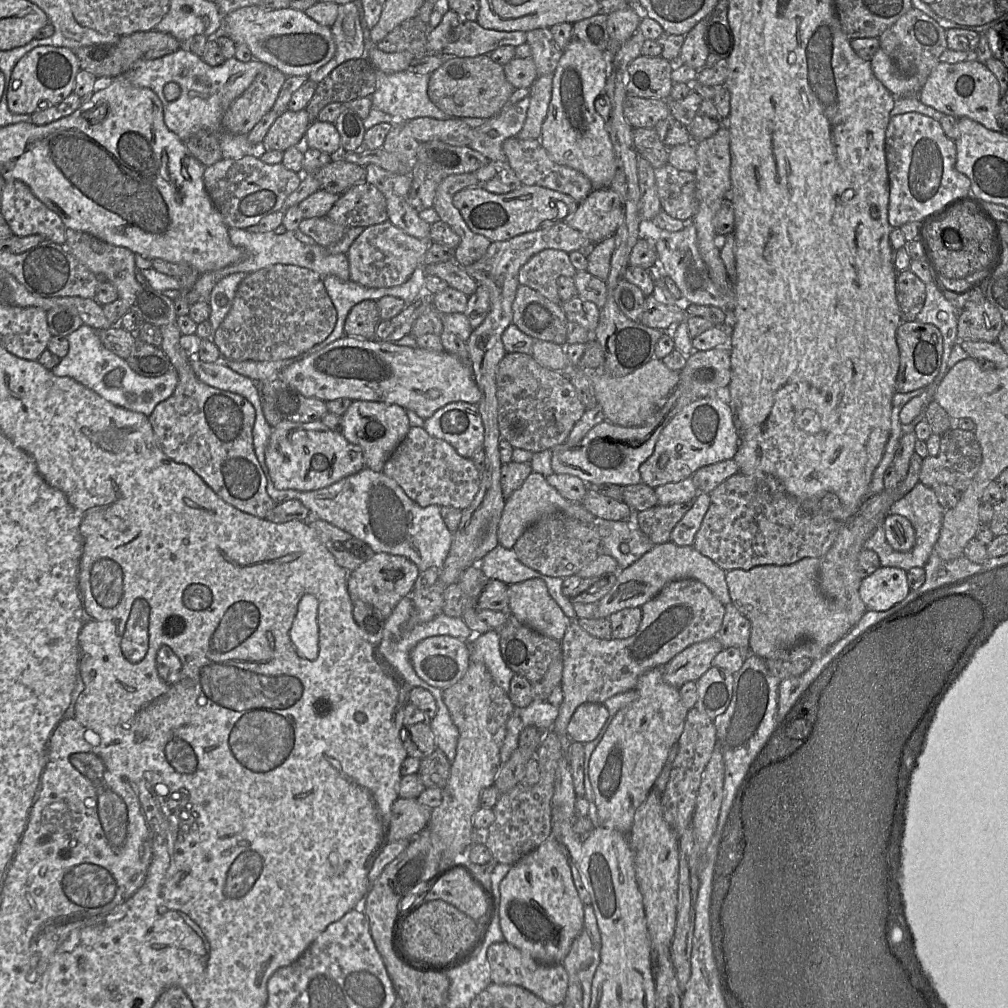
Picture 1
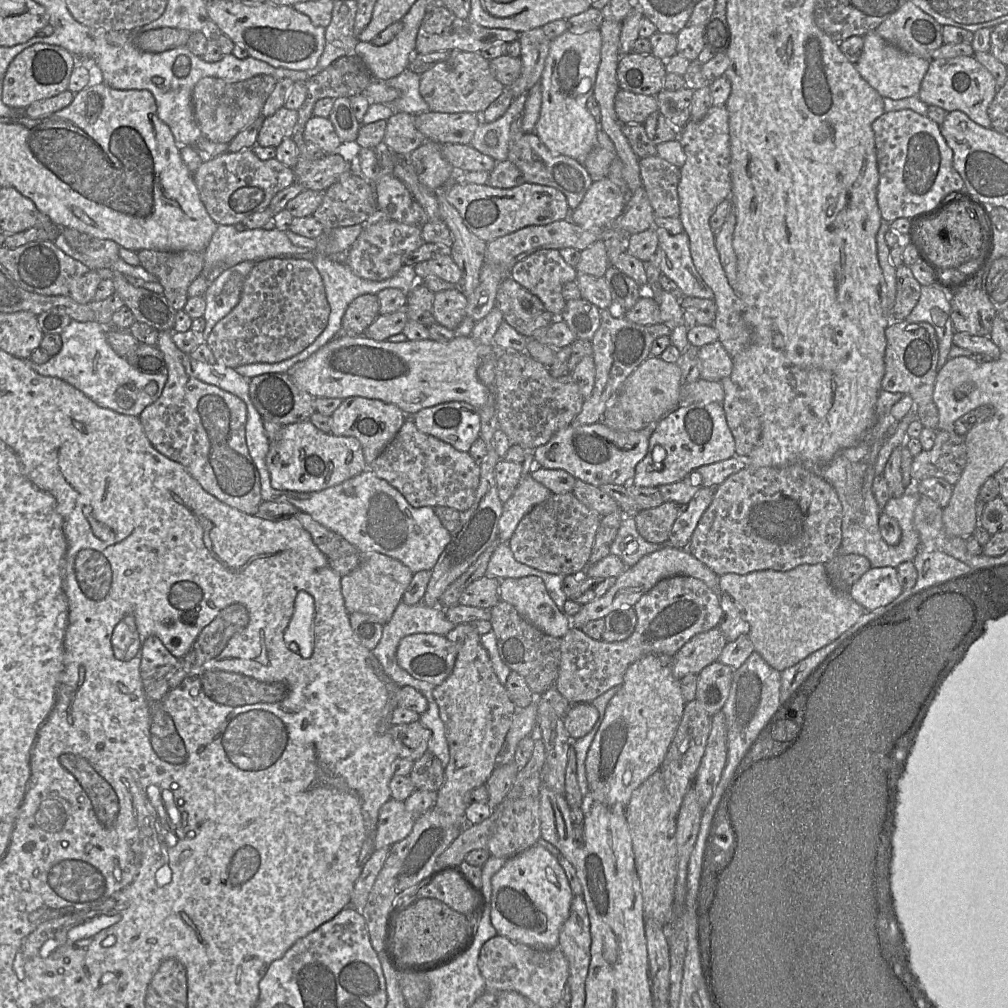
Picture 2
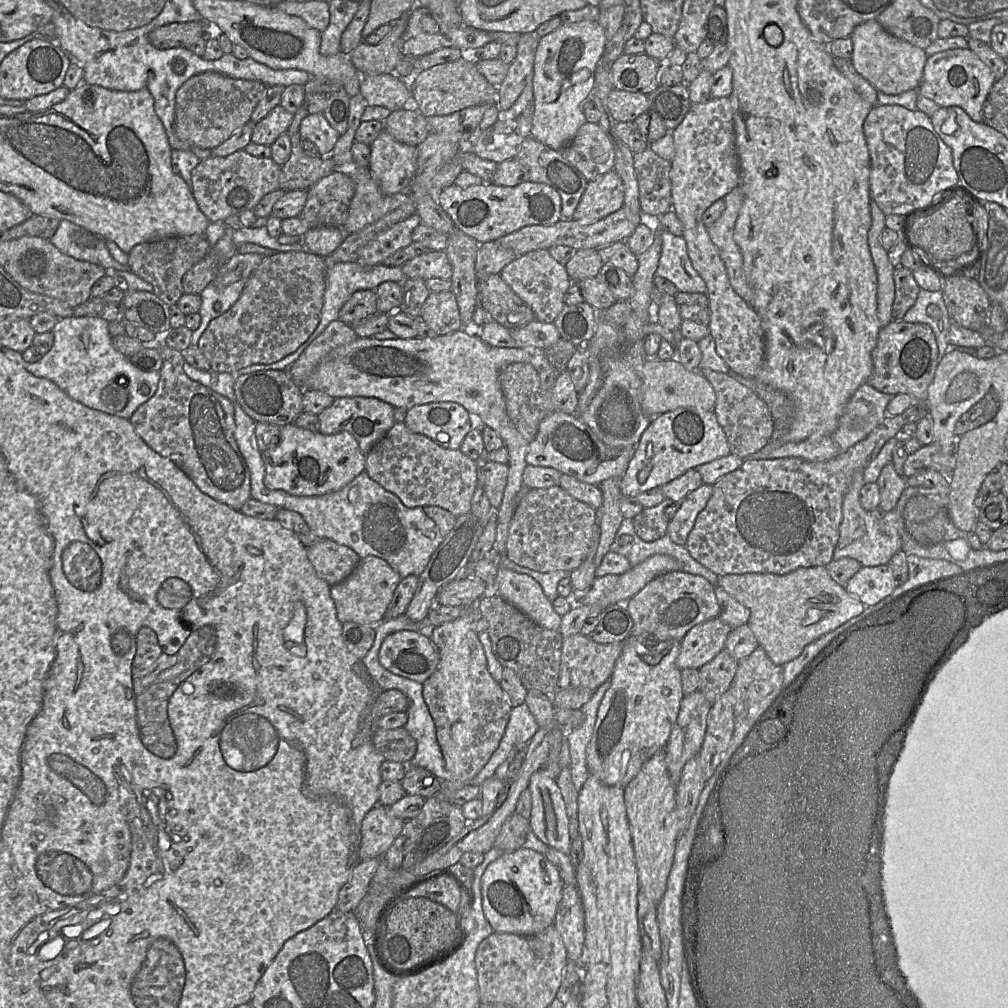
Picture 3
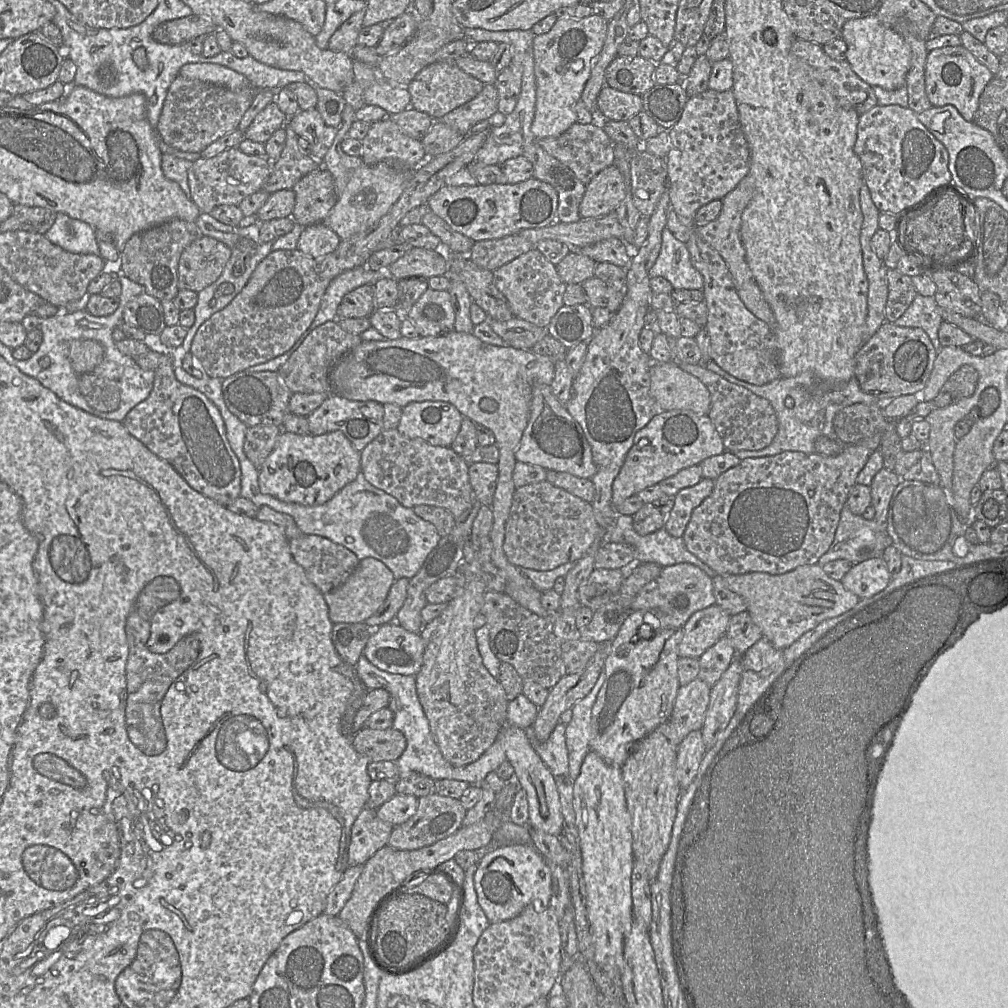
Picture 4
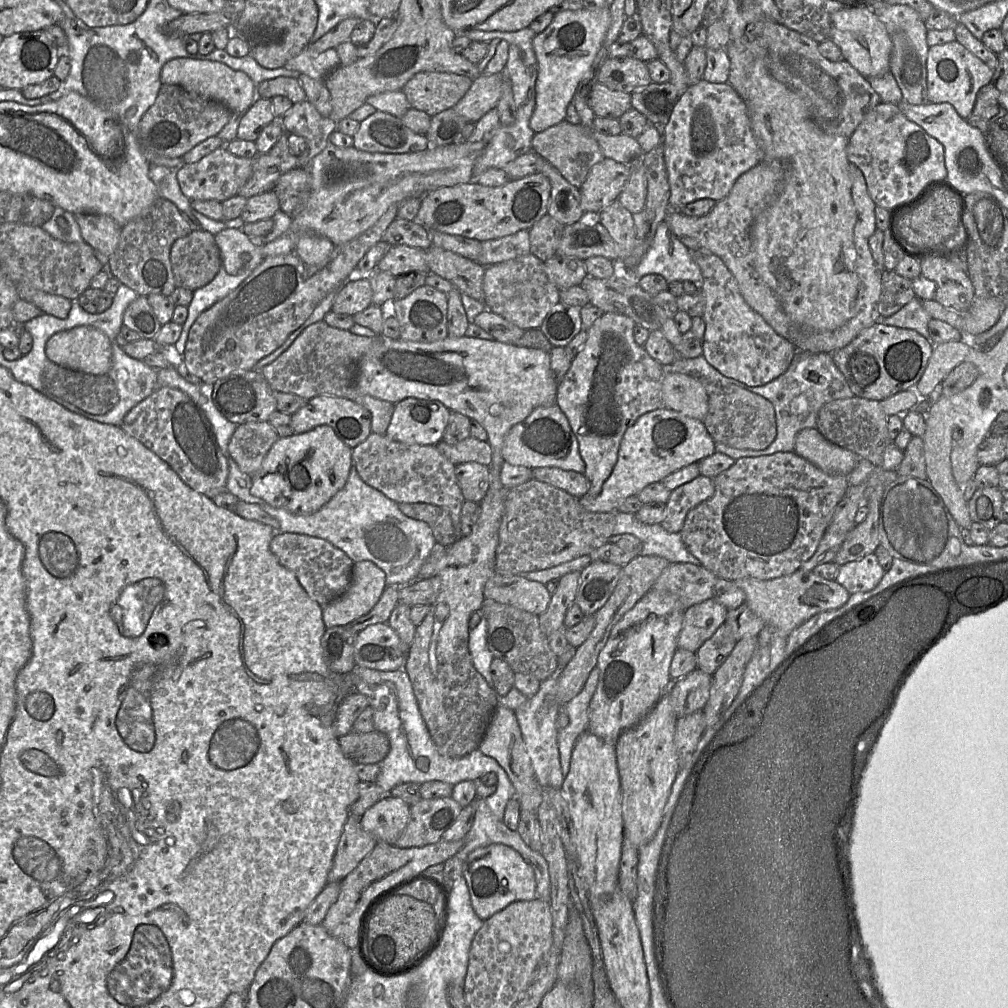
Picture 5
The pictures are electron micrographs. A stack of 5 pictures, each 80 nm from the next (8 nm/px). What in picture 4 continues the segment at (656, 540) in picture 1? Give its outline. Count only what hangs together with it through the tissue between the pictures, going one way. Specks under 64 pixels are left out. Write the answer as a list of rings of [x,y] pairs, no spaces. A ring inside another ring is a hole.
[[[671,497],[643,504],[642,508],[632,516],[634,530],[640,535],[647,535],[663,528],[673,504]]]

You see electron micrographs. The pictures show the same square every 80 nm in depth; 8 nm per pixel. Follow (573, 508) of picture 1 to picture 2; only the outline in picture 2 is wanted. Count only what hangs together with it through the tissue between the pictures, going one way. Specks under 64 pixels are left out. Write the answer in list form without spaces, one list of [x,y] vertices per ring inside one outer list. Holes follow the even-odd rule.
[[[530,474],[522,477],[513,495],[503,505],[498,524],[499,540],[508,543],[521,519],[551,494],[548,488]]]

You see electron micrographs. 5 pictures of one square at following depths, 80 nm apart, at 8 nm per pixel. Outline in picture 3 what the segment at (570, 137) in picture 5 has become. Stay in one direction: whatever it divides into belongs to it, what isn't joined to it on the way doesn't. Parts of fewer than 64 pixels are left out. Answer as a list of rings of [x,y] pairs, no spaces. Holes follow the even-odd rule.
[[[597,123],[583,124],[573,139],[559,151],[583,174],[588,182],[614,170],[614,146]]]

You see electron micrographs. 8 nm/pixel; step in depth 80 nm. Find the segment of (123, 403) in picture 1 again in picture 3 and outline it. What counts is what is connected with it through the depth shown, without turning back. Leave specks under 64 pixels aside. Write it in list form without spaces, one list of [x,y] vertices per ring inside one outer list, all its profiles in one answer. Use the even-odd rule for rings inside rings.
[[[73,315],[62,318],[51,331],[54,336],[52,348],[36,362],[17,364],[36,377],[52,381],[71,399],[88,408],[129,420],[138,407],[147,402],[156,392],[160,373],[140,370],[116,350],[112,343],[113,336],[109,333],[109,324],[109,321],[97,316]],[[114,382],[119,386],[125,386],[127,392],[127,403],[121,411],[105,405],[101,399],[103,389]],[[142,385],[149,387],[147,394],[141,393]]]

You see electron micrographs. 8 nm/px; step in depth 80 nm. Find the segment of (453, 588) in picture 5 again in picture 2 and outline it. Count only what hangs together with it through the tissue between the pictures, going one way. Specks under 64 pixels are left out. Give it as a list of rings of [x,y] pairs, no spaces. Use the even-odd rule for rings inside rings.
[[[471,623],[456,625],[445,637],[455,644],[457,658],[450,676],[433,688],[433,697],[445,725],[450,759],[445,767],[444,784],[437,792],[437,801],[432,809],[449,823],[464,828],[467,825],[466,809],[474,803],[470,800],[470,793],[485,785],[498,766],[496,758],[516,709],[524,708],[514,705],[505,686],[499,682],[480,635]]]

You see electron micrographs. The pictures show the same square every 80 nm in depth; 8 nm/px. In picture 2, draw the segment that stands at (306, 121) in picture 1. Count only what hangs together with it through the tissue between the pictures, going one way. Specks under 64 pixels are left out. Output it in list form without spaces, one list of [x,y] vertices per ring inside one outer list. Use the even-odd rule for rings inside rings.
[[[281,107],[272,116],[264,119],[257,145],[276,148],[284,139],[292,137],[297,119],[298,111]]]

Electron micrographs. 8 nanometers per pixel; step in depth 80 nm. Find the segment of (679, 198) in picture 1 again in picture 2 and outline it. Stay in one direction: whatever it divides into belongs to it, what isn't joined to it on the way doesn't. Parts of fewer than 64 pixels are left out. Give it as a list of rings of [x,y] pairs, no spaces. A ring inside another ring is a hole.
[[[659,155],[639,159],[640,177],[656,217],[680,214],[678,184],[680,168]]]

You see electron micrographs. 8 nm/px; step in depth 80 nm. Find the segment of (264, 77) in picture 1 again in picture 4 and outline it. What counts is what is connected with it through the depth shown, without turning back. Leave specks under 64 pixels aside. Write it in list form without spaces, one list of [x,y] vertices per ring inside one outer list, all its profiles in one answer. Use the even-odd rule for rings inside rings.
[[[178,76],[168,89],[156,126],[156,132],[160,139],[168,146],[184,152],[201,153],[208,145],[217,139],[238,129],[241,119],[252,104],[256,91],[258,91],[258,89],[251,85],[231,90],[220,85]]]

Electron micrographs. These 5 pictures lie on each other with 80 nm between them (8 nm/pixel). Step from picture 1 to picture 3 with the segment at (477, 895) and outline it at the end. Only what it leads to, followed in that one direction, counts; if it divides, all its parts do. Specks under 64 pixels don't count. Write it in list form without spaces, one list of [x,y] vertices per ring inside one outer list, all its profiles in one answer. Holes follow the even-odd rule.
[[[442,875],[422,883],[407,897],[424,897],[442,904],[457,913],[461,905],[466,908],[470,902],[464,887],[452,876]]]

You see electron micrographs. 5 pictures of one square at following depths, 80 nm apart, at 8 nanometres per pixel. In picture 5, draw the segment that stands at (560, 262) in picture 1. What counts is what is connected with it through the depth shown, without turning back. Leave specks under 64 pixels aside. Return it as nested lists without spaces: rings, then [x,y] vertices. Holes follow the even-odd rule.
[[[531,253],[485,267],[485,270],[486,310],[499,314],[519,328],[539,329],[552,307],[560,302],[561,291],[549,281],[544,262]]]

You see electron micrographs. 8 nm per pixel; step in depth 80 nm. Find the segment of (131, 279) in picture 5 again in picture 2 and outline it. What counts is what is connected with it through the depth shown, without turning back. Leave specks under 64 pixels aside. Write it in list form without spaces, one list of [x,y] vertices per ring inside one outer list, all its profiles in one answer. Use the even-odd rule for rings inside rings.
[[[143,249],[137,252],[140,266],[154,275],[163,286],[163,295],[176,310],[184,310],[189,285],[199,276],[204,267],[204,252],[180,251],[166,252]]]

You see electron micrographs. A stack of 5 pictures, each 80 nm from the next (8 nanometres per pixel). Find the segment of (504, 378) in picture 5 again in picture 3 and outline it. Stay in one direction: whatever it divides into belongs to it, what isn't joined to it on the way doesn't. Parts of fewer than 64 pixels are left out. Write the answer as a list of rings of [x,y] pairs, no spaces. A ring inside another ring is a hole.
[[[460,329],[447,335],[438,335],[434,338],[387,339],[378,340],[359,338],[353,342],[333,350],[309,375],[303,389],[325,392],[333,398],[342,397],[372,397],[384,401],[395,408],[408,410],[415,405],[433,402],[456,402],[462,405],[471,416],[471,423],[481,423],[495,430],[504,442],[509,453],[509,473],[501,505],[497,509],[496,539],[493,550],[498,556],[506,556],[506,543],[509,526],[514,514],[518,498],[521,497],[523,487],[523,472],[527,466],[526,455],[529,442],[516,429],[509,418],[501,385],[500,371],[509,364],[523,362],[532,364],[537,370],[552,366],[542,353],[532,354],[526,348],[494,347],[484,342],[473,330]],[[498,567],[494,587],[490,588],[543,628],[559,631],[562,616],[553,608],[541,585],[531,576]]]

